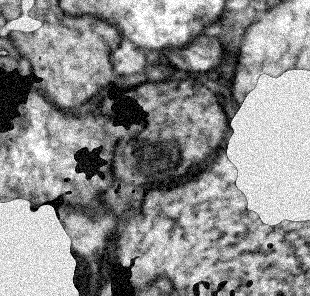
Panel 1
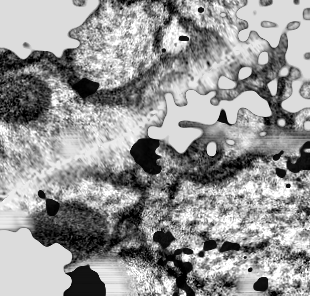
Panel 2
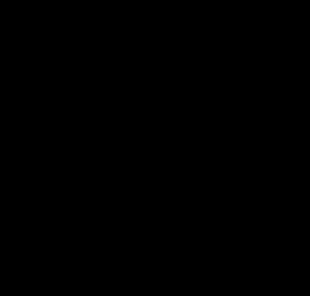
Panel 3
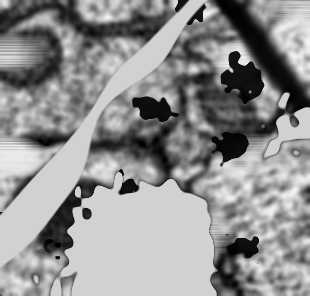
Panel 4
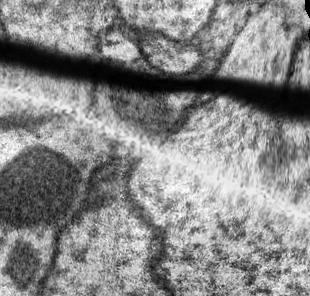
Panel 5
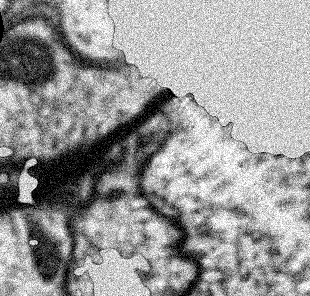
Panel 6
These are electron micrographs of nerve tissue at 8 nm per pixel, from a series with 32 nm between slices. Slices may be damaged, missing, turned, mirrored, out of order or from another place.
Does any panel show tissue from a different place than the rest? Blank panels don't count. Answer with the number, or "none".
none

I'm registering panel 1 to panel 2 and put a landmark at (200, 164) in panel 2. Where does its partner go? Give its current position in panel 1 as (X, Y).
(166, 173)

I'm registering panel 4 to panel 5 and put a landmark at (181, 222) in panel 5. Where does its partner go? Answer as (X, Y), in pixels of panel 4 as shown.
(246, 226)

